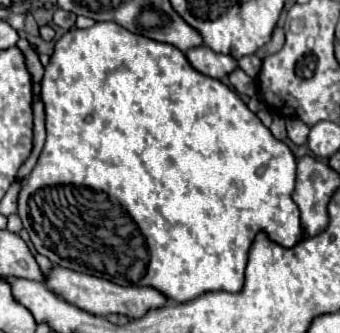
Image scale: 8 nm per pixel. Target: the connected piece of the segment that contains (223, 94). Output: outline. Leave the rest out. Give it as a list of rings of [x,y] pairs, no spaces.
[[[95,23],[89,29],[69,29],[55,41],[55,49],[41,81],[41,101],[45,105],[47,141],[39,155],[39,161],[31,175],[23,179],[17,203],[17,215],[27,229],[37,253],[45,255],[59,267],[81,271],[87,275],[109,279],[117,285],[155,287],[171,301],[191,301],[209,291],[237,293],[243,287],[245,265],[249,247],[259,231],[265,231],[275,243],[293,247],[301,237],[301,219],[297,205],[293,205],[293,181],[295,181],[295,157],[289,147],[275,139],[271,131],[259,121],[255,113],[221,81],[207,77],[191,67],[187,57],[169,43],[159,43],[143,35],[135,35],[117,23]]]

